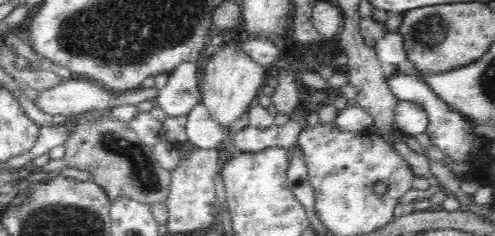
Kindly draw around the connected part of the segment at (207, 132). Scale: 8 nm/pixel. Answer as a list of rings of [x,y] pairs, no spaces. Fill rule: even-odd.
[[[201,102],[188,112],[186,135],[188,140],[203,150],[217,149],[217,146],[226,140],[221,125],[209,117]]]

